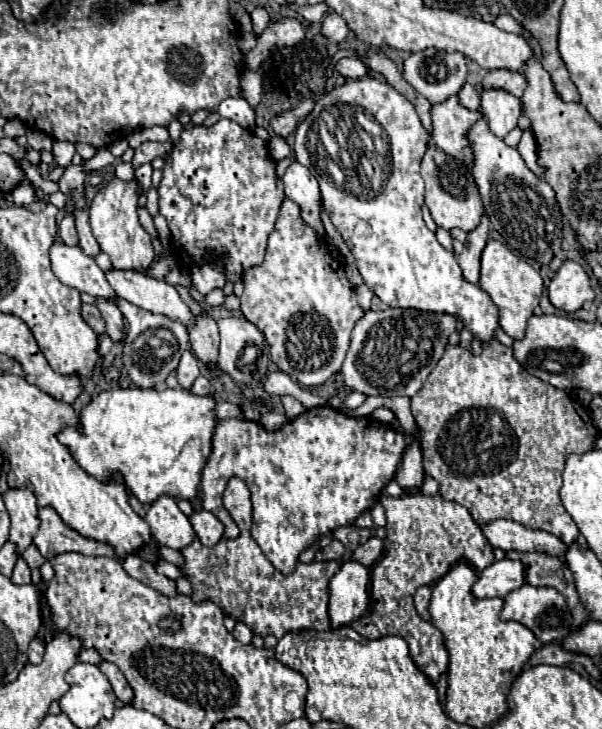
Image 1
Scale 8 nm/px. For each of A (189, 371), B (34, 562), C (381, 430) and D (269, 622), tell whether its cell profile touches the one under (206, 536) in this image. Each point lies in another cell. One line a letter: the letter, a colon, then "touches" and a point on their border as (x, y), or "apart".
A: apart
B: apart
C: touches (216, 517)
D: touches (205, 545)

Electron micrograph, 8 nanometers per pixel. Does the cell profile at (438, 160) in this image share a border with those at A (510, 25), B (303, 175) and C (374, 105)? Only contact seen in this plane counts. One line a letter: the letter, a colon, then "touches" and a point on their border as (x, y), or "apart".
A: apart
B: apart
C: touches (421, 175)

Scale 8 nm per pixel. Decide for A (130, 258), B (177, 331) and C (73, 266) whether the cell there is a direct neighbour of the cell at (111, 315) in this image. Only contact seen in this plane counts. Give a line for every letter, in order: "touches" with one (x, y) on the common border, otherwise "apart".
A: apart
B: touches (122, 317)
C: touches (104, 297)

